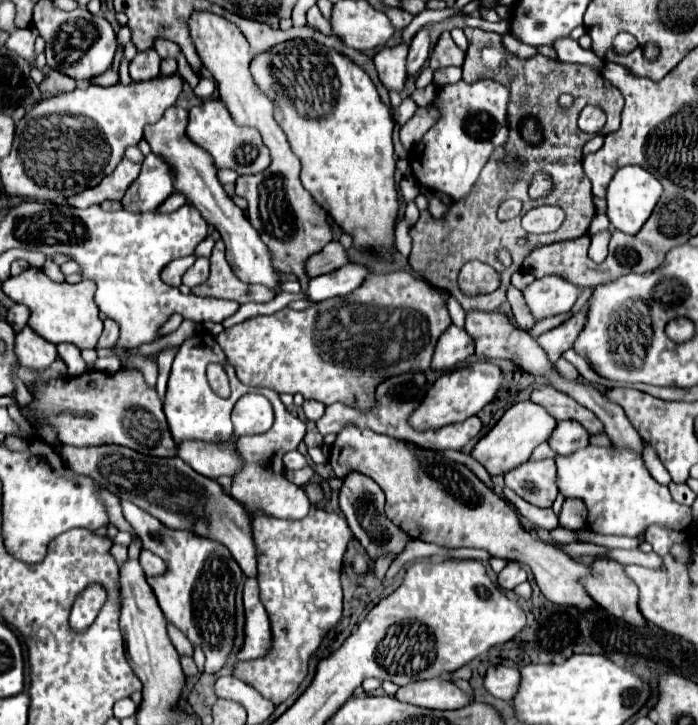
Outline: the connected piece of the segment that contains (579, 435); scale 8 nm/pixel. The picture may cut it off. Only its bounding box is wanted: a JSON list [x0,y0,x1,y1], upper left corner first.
[548,420,588,456]

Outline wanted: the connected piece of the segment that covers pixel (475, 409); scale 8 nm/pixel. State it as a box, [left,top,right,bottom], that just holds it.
[408,360,502,432]

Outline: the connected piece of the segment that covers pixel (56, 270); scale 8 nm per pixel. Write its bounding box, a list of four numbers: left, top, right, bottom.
[42,256,64,282]

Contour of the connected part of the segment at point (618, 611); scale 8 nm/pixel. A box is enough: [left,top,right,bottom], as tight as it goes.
[582,558,648,626]

